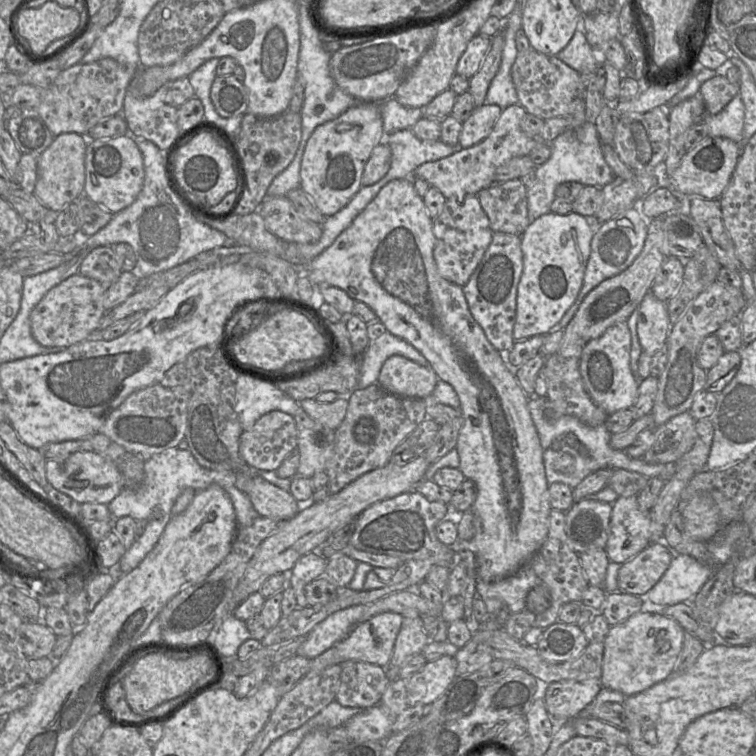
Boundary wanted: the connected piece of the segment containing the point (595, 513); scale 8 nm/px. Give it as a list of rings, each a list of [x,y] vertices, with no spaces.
[[[583,499],[565,513],[567,544],[575,553],[605,549],[610,533],[612,504]]]

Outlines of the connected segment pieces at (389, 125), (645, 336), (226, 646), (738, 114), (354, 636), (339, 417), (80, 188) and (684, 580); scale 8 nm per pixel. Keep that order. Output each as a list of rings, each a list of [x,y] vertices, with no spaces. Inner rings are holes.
[[[394,97],[379,103],[383,121],[384,134],[411,129],[422,118],[423,108],[402,106]]]
[[[650,291],[638,306],[637,334],[643,351],[653,356],[667,345],[671,328],[667,302],[659,300]]]
[[[229,615],[221,623],[214,641],[211,641],[209,645],[217,659],[221,661],[224,658],[235,656],[239,646],[246,640],[261,641],[268,631],[266,628],[261,627],[255,632],[250,632],[245,621]]]
[[[736,95],[718,114],[708,113],[700,121],[709,137],[728,138],[736,143],[744,143],[745,107],[739,95]]]
[[[383,612],[357,624],[345,639],[337,642],[321,655],[311,659],[307,674],[317,674],[327,667],[341,664],[345,661],[362,661],[378,666],[386,666],[390,661],[402,621],[403,616],[400,614]]]
[[[339,397],[331,403],[320,403],[315,399],[304,399],[299,404],[313,420],[335,431],[345,418],[348,400]]]
[[[62,133],[56,136],[51,145],[38,156],[37,181],[33,194],[48,209],[60,212],[84,193],[85,185],[85,155],[88,140],[93,140],[87,134]]]
[[[674,554],[670,566],[661,579],[642,599],[641,611],[661,613],[658,605],[672,606],[680,602],[691,602],[708,581],[714,569],[686,554]]]

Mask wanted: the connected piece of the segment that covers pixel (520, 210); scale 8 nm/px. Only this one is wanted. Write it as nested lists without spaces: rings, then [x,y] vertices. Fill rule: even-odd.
[[[520,179],[492,184],[482,189],[477,197],[493,232],[521,236],[530,224],[527,187]]]

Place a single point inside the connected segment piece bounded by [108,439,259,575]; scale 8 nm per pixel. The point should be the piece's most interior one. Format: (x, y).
(167, 474)

